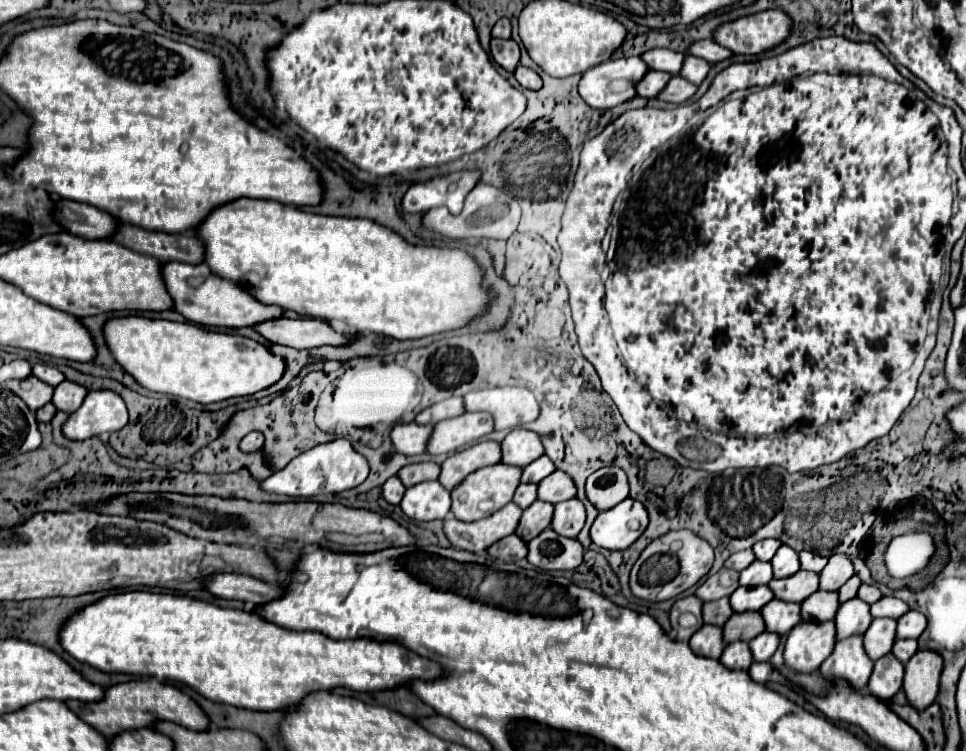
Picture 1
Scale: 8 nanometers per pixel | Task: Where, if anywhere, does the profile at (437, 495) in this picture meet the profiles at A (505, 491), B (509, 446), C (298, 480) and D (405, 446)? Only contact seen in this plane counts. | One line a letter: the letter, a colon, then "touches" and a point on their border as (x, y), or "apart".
A: touches (451, 502)
B: apart
C: apart
D: apart

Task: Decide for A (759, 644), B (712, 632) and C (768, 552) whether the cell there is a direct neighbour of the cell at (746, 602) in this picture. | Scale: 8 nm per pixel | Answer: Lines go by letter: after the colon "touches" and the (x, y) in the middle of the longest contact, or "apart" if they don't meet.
A: apart
B: apart
C: apart

